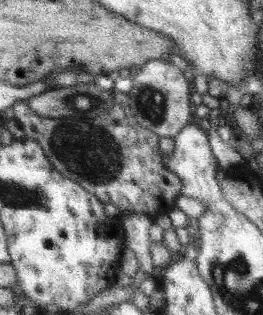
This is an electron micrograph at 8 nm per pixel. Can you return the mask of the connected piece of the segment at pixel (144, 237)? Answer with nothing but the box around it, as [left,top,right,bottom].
[122,213,153,276]

